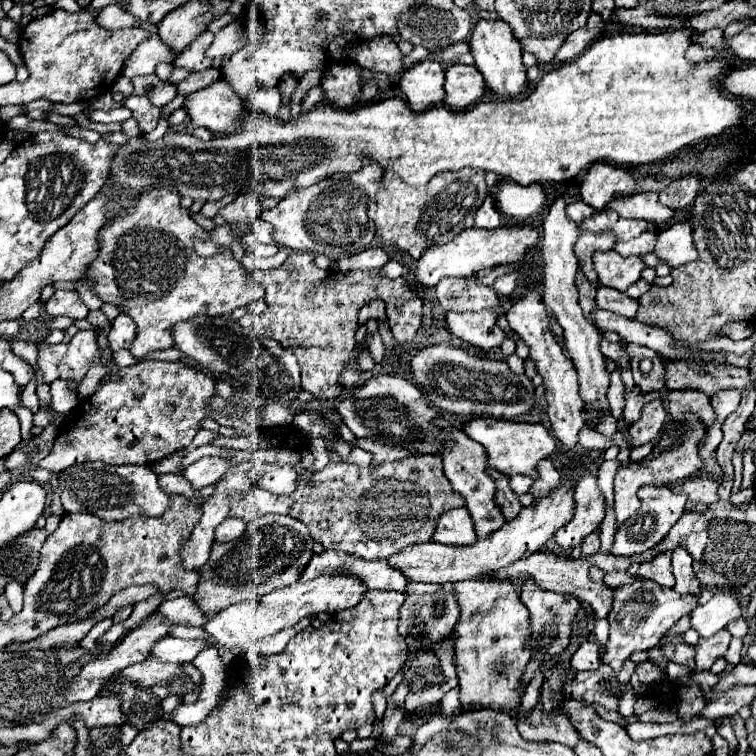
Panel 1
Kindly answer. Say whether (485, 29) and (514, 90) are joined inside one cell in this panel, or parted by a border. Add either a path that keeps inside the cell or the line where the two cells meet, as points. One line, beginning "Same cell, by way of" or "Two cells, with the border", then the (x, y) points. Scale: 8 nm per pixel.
Same cell, by way of (510, 78)

